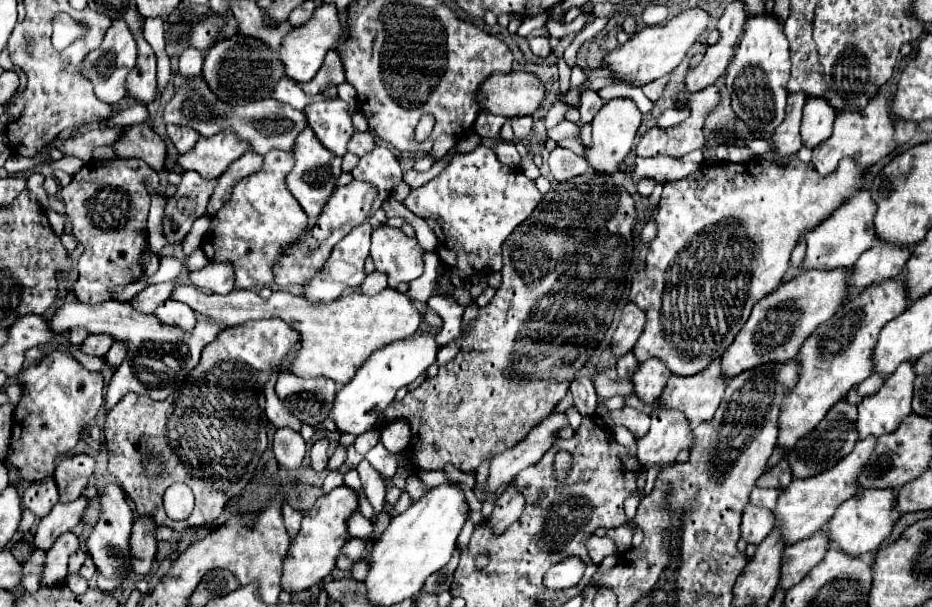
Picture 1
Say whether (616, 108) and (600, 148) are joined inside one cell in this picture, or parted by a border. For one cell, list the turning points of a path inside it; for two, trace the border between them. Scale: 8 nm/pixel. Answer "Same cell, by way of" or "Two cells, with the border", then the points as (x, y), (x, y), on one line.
Same cell, by way of (615, 133)

